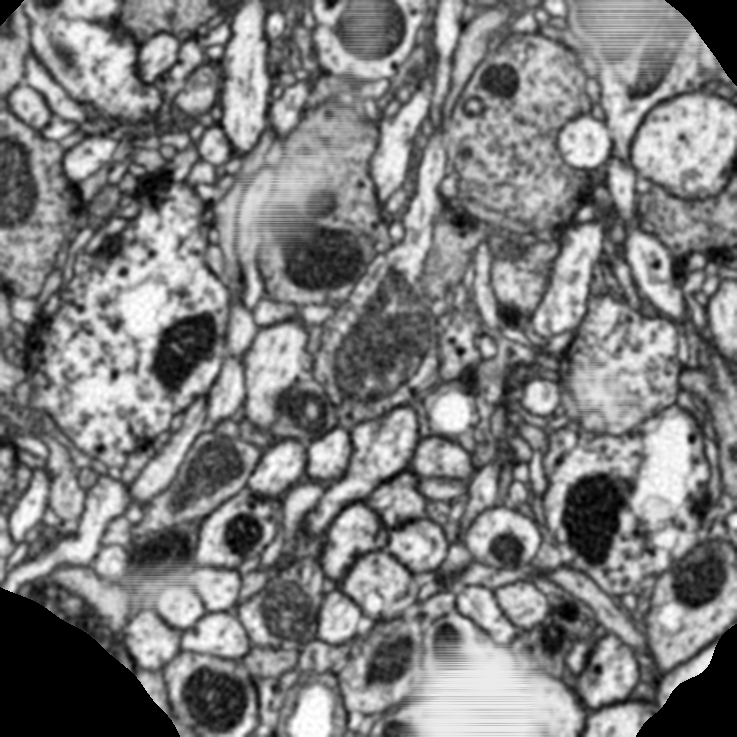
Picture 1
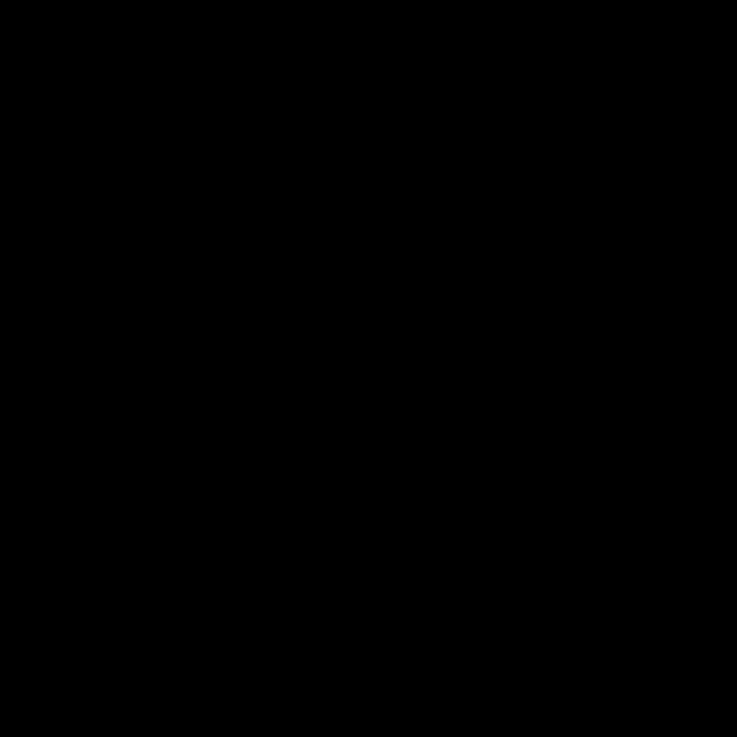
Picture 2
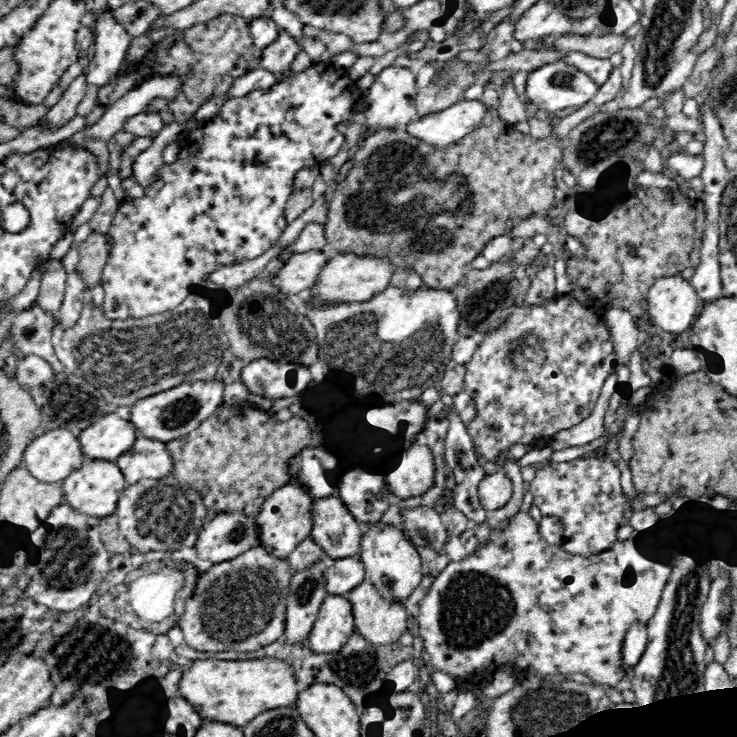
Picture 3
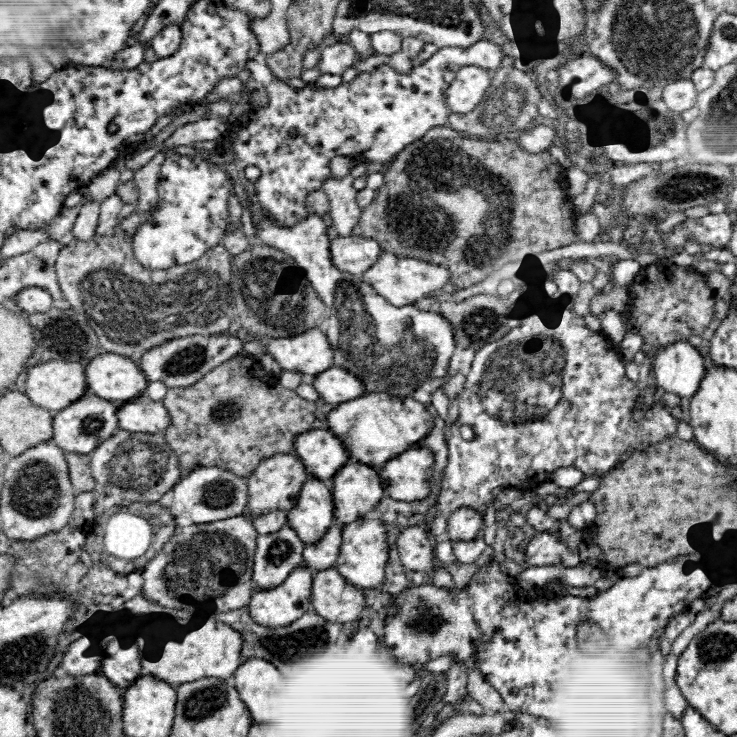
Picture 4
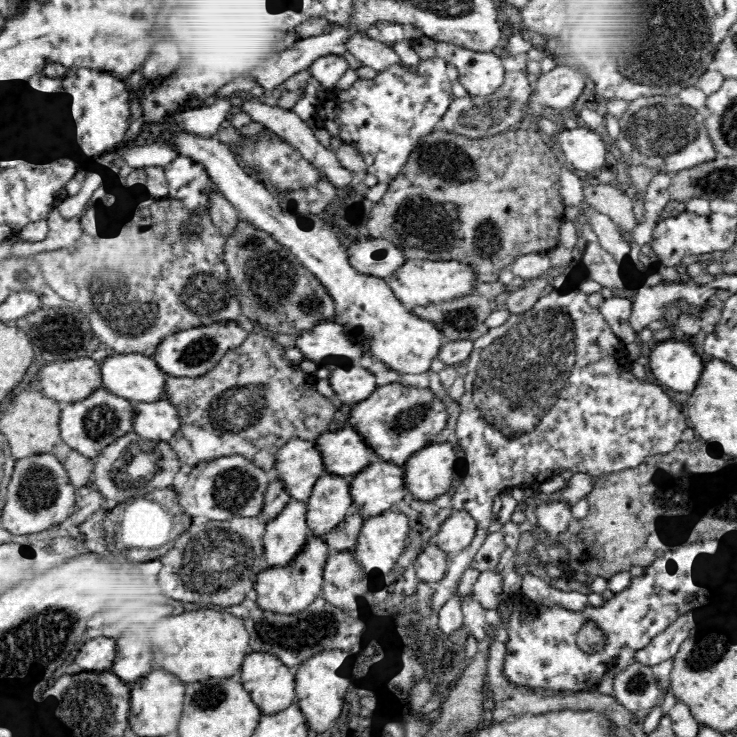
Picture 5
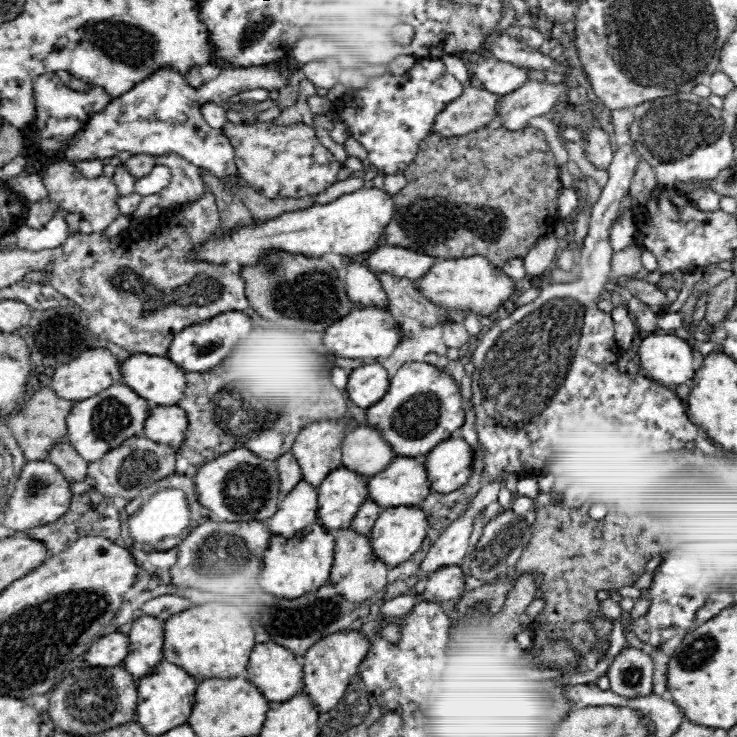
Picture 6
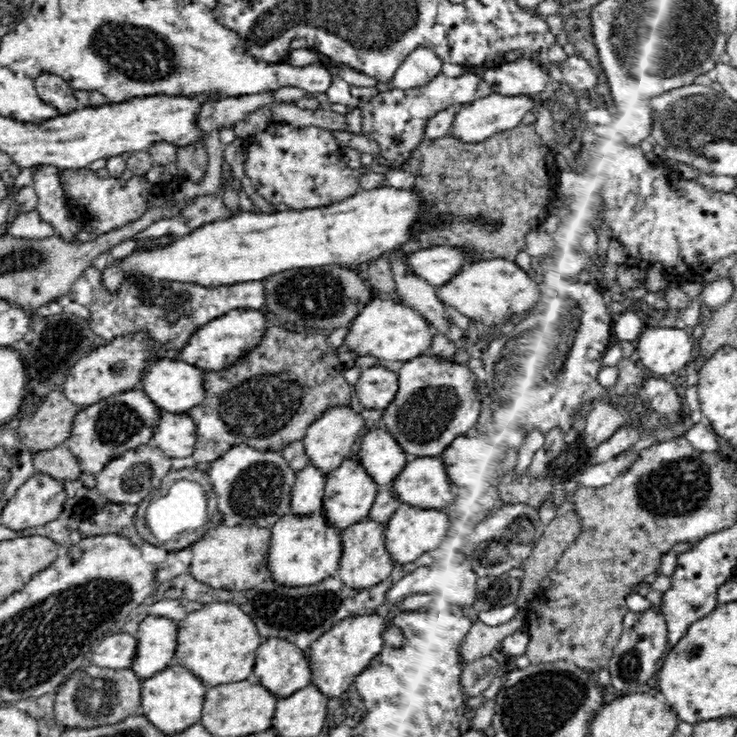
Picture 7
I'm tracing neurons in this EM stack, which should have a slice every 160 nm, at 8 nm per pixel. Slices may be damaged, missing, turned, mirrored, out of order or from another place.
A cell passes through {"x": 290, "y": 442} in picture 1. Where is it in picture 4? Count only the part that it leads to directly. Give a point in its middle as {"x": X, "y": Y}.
{"x": 311, "y": 352}

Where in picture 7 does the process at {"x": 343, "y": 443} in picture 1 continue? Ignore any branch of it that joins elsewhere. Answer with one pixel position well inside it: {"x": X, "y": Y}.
{"x": 378, "y": 385}

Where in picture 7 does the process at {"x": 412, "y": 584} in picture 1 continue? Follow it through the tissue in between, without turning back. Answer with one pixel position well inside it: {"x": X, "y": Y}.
{"x": 329, "y": 440}

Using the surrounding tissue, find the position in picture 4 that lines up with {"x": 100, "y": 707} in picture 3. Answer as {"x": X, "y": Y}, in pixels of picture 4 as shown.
{"x": 35, "y": 643}

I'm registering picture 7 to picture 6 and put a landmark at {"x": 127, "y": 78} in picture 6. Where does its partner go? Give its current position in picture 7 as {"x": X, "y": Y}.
{"x": 125, "y": 83}

